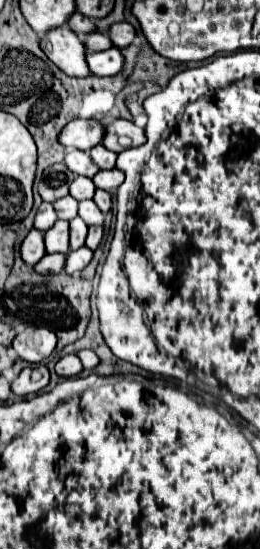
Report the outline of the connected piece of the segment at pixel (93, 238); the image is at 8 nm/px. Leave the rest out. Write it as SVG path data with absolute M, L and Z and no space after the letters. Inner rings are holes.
M91 226L89 234L87 234L87 240L85 240L85 246L89 246L91 250L95 250L99 246L101 238L103 238L103 226Z

